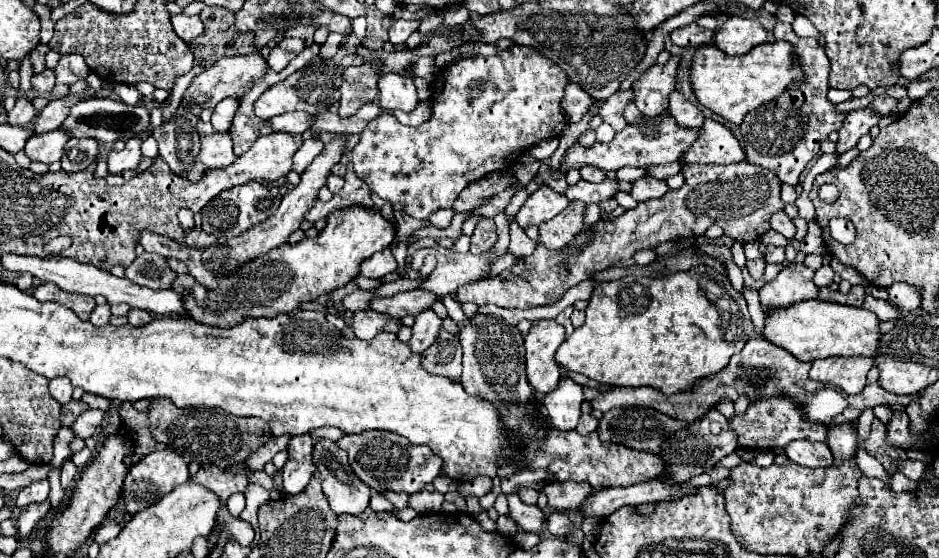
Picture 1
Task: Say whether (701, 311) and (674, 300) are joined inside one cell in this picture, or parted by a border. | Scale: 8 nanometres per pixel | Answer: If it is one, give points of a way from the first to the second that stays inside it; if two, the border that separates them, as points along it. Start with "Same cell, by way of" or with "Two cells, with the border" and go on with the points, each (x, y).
Same cell, by way of (687, 305)

